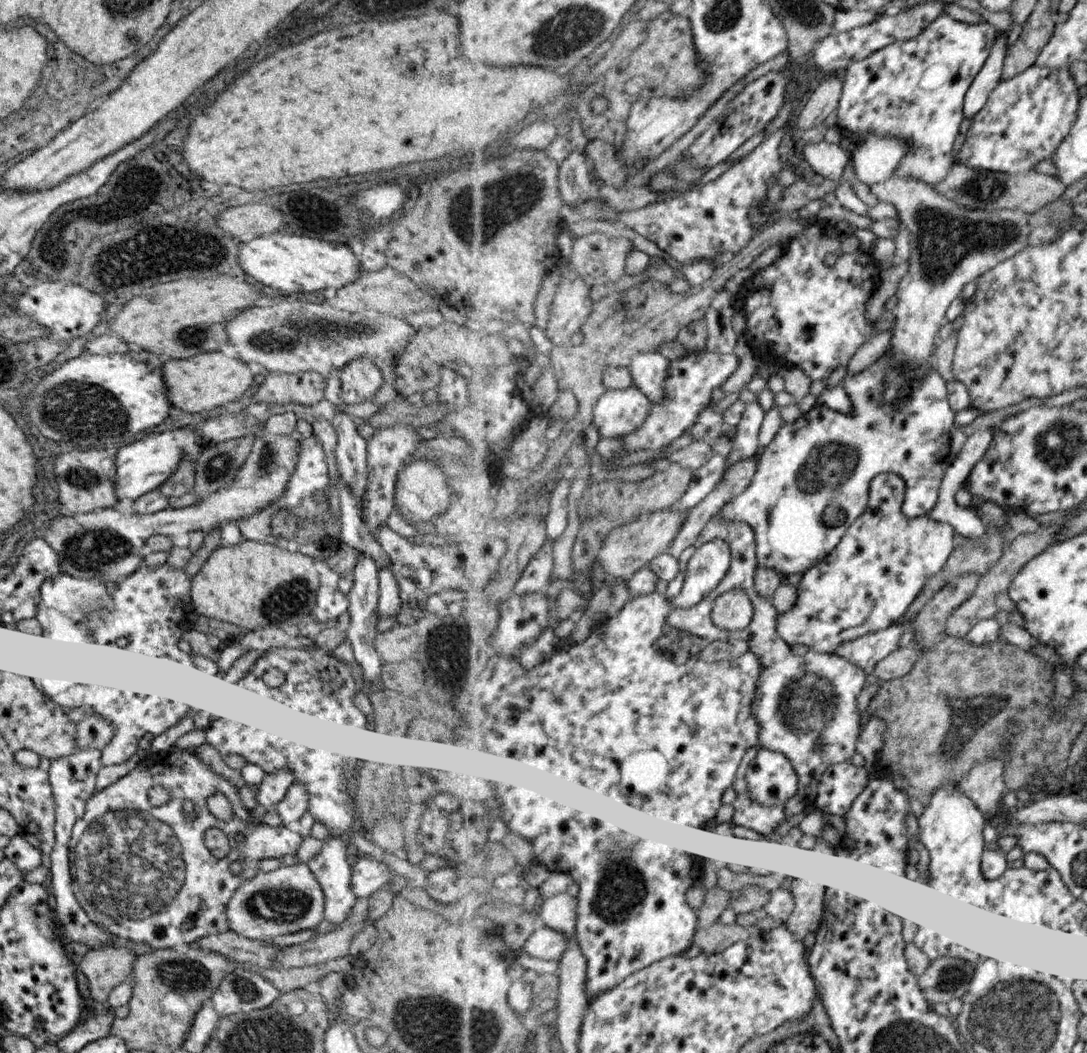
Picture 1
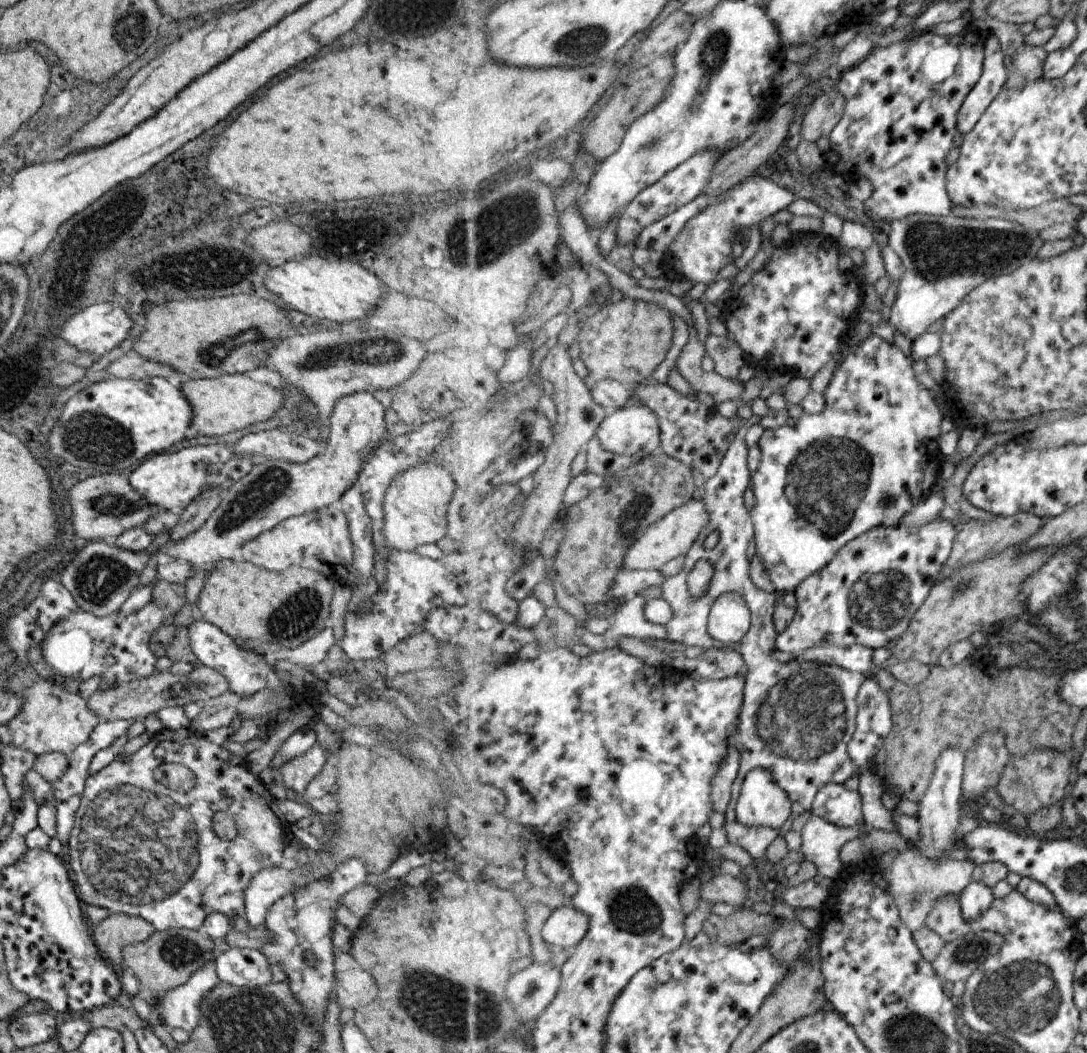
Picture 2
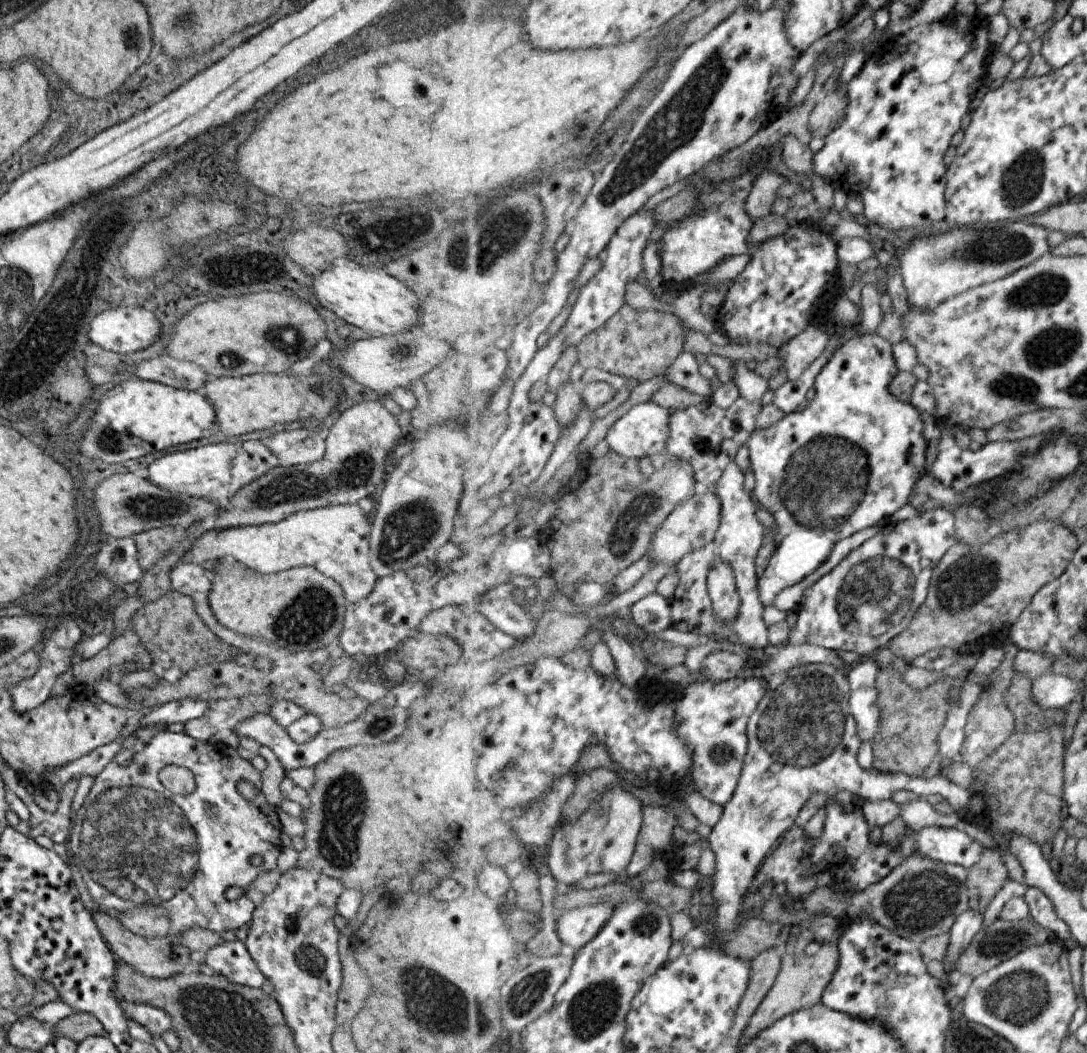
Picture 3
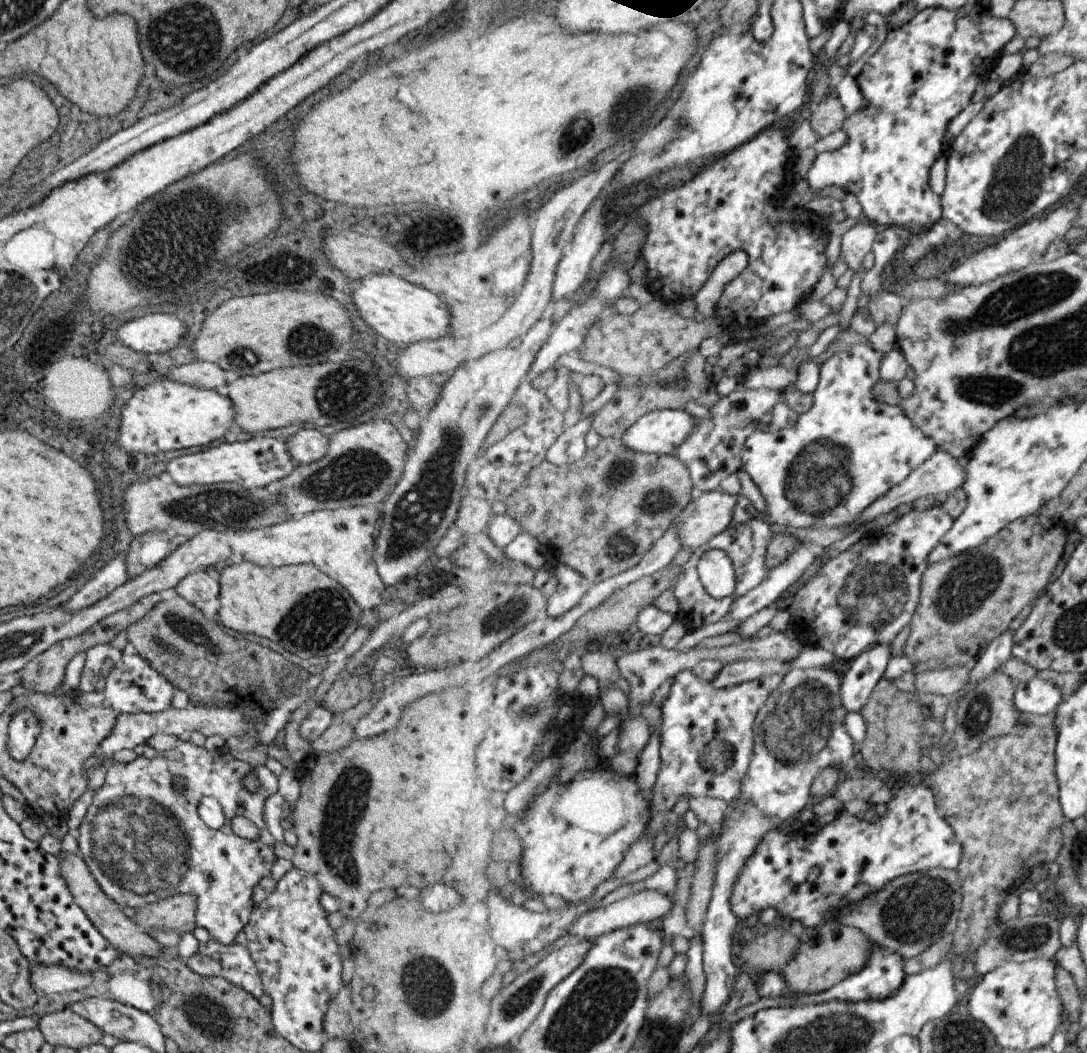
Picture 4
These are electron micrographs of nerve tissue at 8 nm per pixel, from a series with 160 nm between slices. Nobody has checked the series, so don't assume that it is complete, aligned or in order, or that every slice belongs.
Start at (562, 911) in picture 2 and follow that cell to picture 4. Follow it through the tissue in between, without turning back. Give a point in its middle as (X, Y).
(649, 906)

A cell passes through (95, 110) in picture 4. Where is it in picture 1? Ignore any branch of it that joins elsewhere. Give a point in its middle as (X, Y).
(104, 0)

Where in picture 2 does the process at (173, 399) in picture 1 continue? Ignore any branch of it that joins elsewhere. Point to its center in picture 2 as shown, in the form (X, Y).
(223, 404)

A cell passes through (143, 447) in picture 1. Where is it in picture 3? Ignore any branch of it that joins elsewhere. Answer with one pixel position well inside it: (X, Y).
(213, 473)

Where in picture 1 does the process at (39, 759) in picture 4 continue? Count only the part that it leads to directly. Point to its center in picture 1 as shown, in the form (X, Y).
(26, 720)

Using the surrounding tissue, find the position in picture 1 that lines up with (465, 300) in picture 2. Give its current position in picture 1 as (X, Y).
(471, 278)

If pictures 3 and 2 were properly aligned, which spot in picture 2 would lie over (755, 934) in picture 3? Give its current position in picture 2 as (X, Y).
(755, 934)

